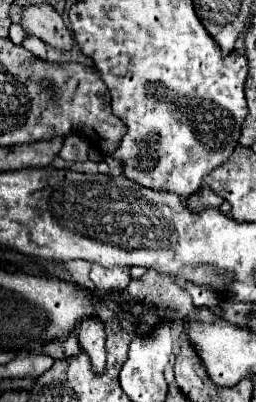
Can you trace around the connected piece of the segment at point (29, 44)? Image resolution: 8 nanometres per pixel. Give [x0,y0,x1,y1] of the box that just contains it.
[23,36,47,60]

